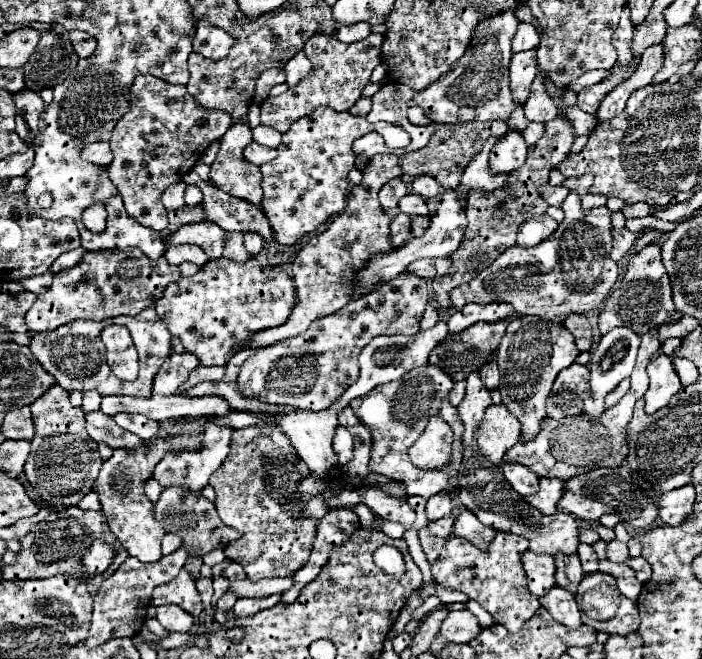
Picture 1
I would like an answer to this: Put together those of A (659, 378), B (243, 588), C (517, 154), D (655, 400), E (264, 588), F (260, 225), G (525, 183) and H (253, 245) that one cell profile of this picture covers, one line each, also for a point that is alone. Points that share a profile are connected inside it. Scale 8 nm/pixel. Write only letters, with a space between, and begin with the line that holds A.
A D
B E
C
F
G
H

